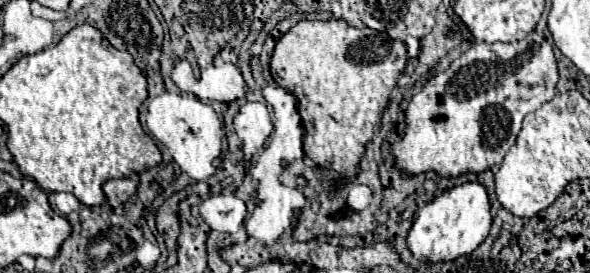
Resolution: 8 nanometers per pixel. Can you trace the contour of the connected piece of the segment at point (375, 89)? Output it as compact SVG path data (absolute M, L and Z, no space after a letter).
M300 21L274 47L270 73L276 85L290 91L298 101L298 113L304 125L304 155L322 169L332 169L338 175L338 185L352 183L360 173L366 143L372 139L376 125L390 101L398 77L406 67L408 55L402 41L392 41L388 33L368 27L348 27L346 21Z

